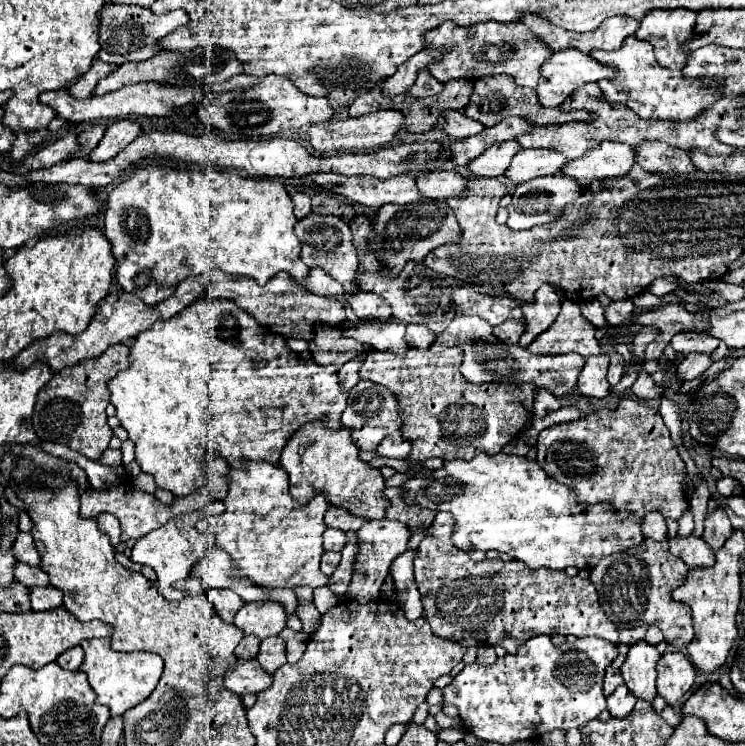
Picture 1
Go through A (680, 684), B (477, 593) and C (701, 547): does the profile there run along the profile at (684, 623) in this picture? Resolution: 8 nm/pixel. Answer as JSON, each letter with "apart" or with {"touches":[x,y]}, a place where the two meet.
{"A":{"touches":[677,650]},"B":{"touches":[600,605]},"C":{"touches":[676,555]}}

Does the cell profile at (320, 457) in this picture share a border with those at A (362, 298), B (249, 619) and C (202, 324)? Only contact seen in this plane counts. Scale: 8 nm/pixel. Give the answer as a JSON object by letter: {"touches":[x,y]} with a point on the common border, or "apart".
{"A":"apart","B":"apart","C":{"touches":[292,433]}}

